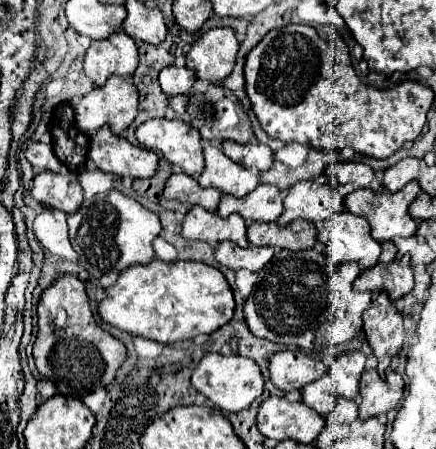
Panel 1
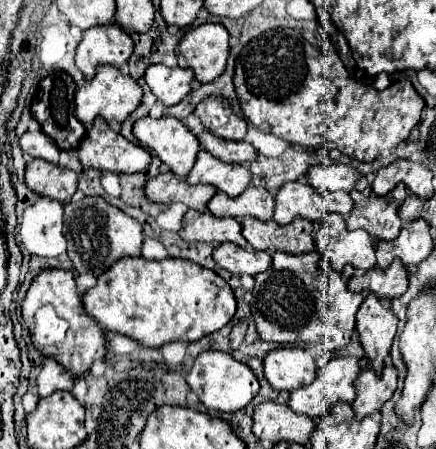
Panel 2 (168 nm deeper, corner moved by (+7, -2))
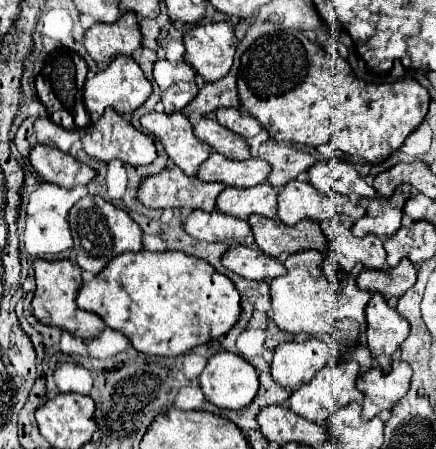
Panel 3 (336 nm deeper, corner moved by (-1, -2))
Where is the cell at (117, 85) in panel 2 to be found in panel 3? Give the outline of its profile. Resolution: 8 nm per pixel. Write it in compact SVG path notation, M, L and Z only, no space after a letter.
M114 59L106 69L98 71L94 77L90 77L84 85L84 105L90 113L92 123L100 119L106 107L112 107L118 115L134 113L152 93L152 83L144 77L142 69L134 59Z

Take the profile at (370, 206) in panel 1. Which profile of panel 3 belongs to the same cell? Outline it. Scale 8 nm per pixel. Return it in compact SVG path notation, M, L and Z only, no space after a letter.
M400 185L388 199L384 197L360 199L358 203L366 209L366 215L352 225L352 235L366 237L374 233L380 239L392 237L400 229L402 207L410 199L410 193L412 193L410 185Z

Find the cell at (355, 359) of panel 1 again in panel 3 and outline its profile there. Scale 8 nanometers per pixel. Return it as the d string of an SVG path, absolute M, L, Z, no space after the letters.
M350 361L350 363L340 363L336 367L324 367L316 373L316 379L312 379L310 383L302 385L300 389L296 389L292 395L290 395L290 409L296 413L296 415L302 415L304 419L308 421L314 421L314 423L326 423L328 415L332 415L334 411L346 407L348 403L356 401L360 403L362 399L362 391L356 387L356 379L360 375L360 365L356 361Z

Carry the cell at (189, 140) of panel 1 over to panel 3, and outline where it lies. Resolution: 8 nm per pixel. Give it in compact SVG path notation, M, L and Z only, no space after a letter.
M148 113L140 119L144 131L164 145L168 157L186 173L196 175L198 167L210 157L208 143L194 135L194 127L182 113Z

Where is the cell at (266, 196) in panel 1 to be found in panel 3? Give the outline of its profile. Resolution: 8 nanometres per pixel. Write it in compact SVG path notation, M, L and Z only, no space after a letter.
M260 183L250 189L226 187L216 199L216 209L240 219L248 219L254 213L272 219L278 213L278 193L268 183Z

